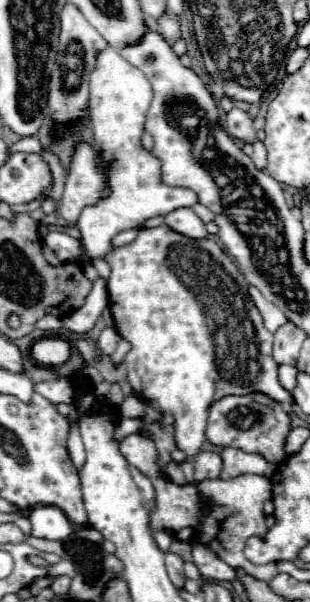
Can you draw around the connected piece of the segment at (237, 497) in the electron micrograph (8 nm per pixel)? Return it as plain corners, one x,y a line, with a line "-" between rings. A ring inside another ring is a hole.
131,434
121,442
121,452
127,458
129,464
145,472
157,492
157,508
151,514
151,528
153,530
169,530
169,532
179,532
181,528
193,528
203,534
203,544
209,546
223,562
227,562
233,568
243,568
249,576
271,582
277,576
277,566
275,564
251,564
245,554
243,546
247,538
251,536
263,536
267,532
265,526
265,512
263,512
263,502
271,498
271,482
265,476
257,474
241,474
229,480
203,480
199,484
175,484
169,480
163,472
163,468
157,464
157,448
155,444
141,436
141,434

